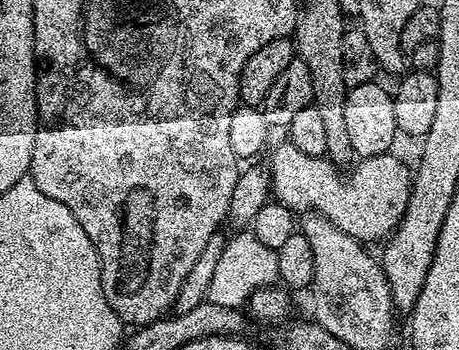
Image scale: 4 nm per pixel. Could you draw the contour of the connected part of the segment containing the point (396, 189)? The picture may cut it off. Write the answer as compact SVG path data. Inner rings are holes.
M283 142L275 149L272 147L271 164L271 191L278 203L284 204L296 214L318 213L328 219L333 226L343 230L345 234L351 235L360 242L367 240L379 240L391 235L398 226L399 220L405 214L405 208L411 194L413 172L410 167L406 168L395 154L384 154L381 156L365 156L358 161L352 172L345 172L340 165L328 159L327 156L310 156L302 150L297 150L290 142Z

